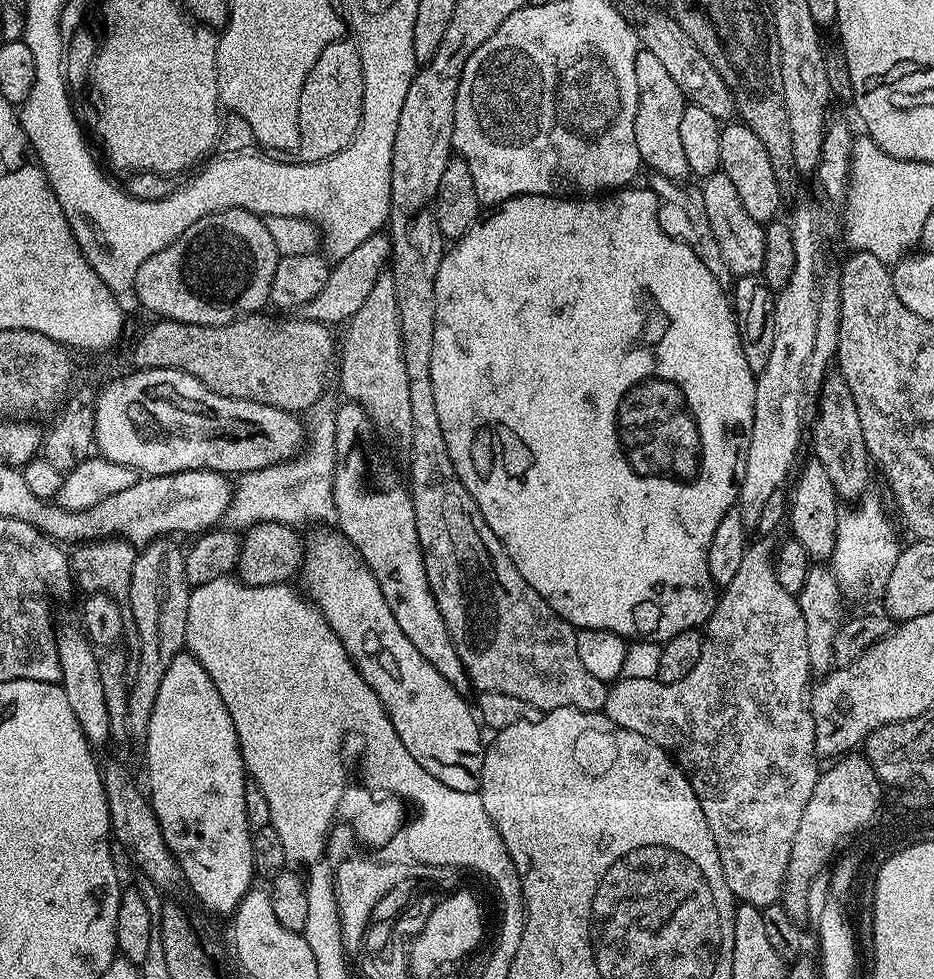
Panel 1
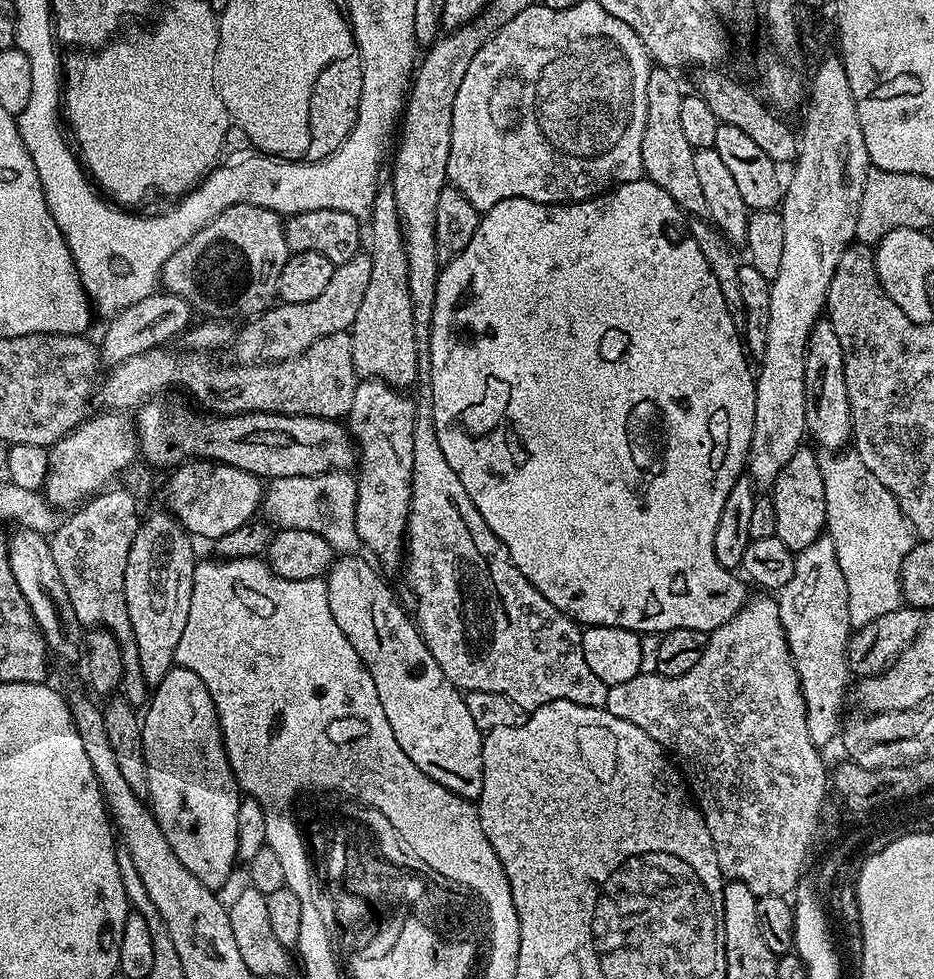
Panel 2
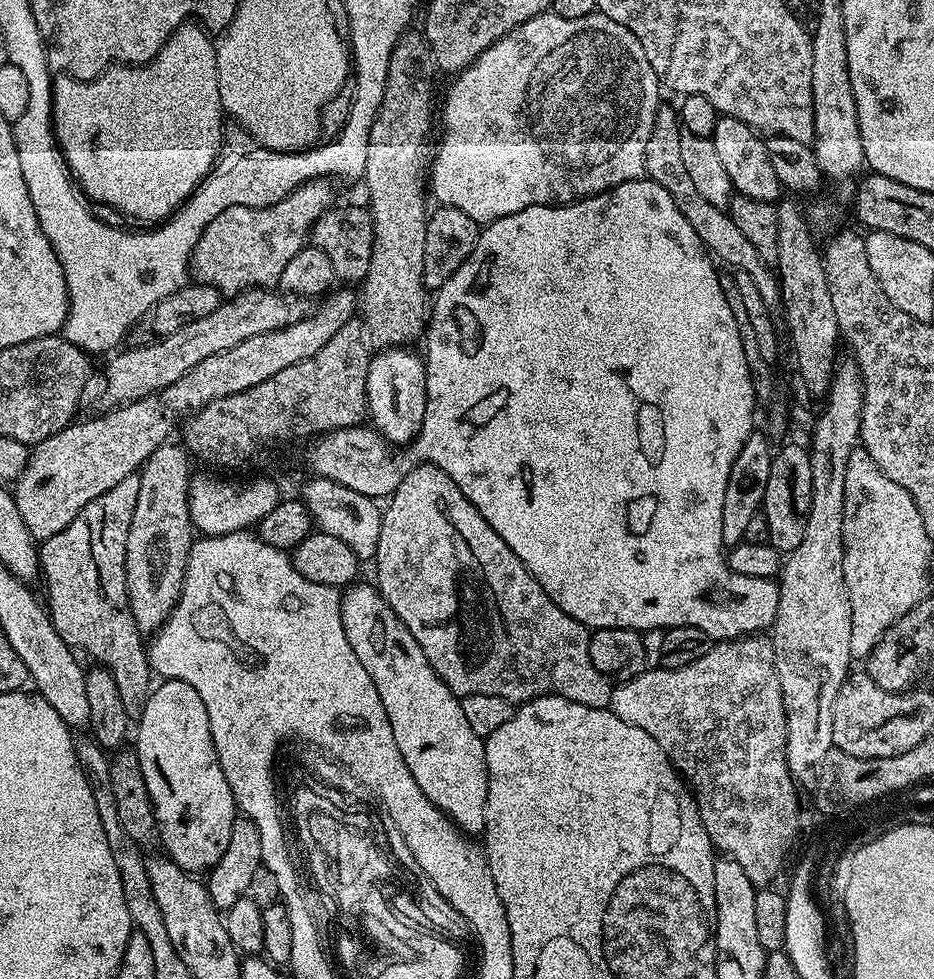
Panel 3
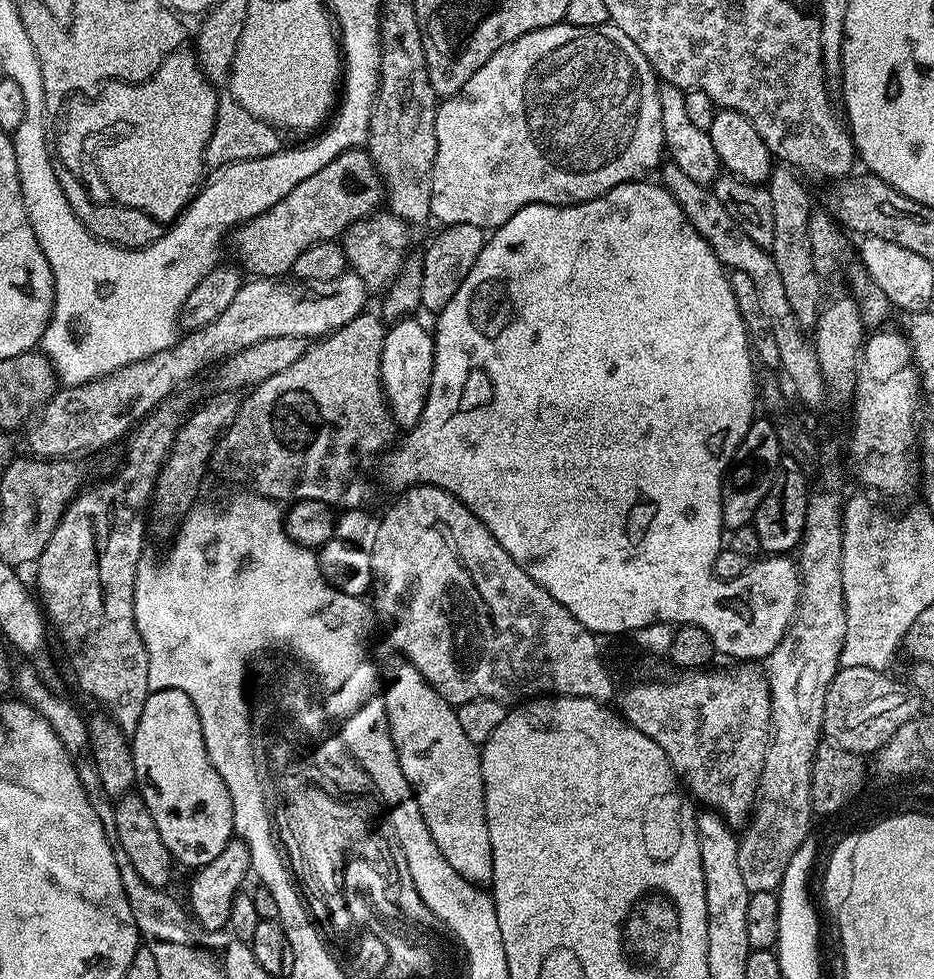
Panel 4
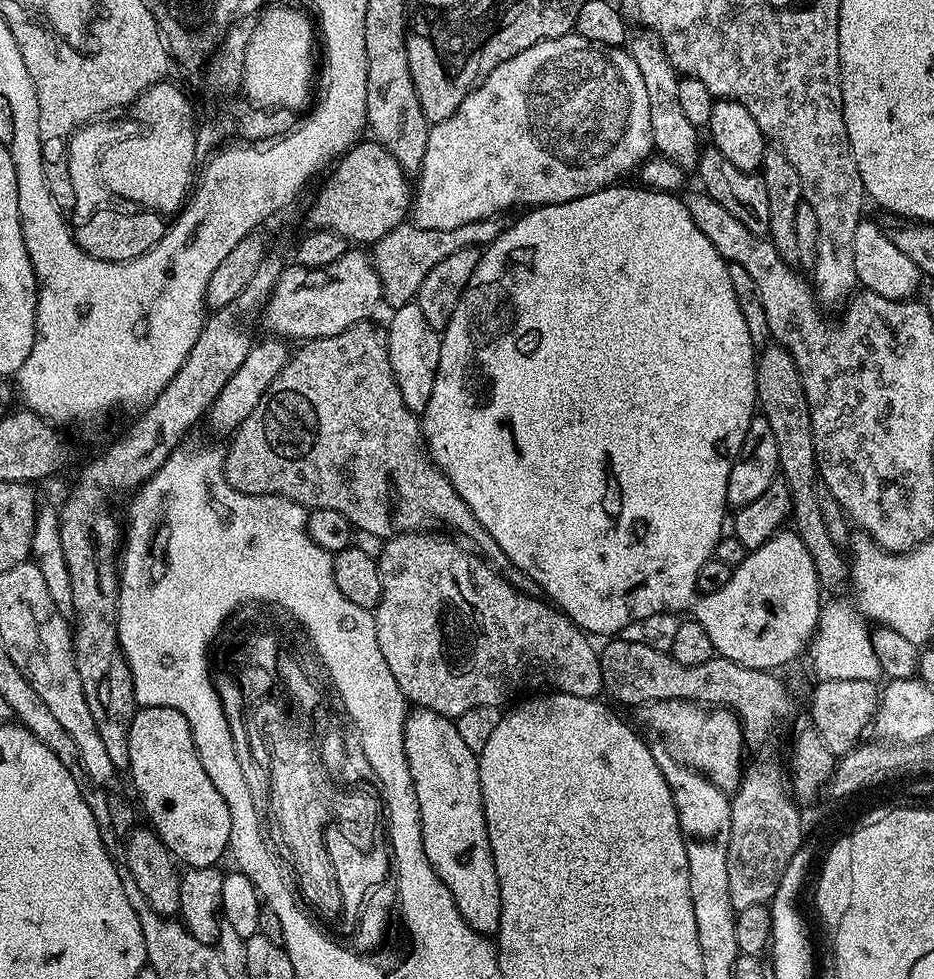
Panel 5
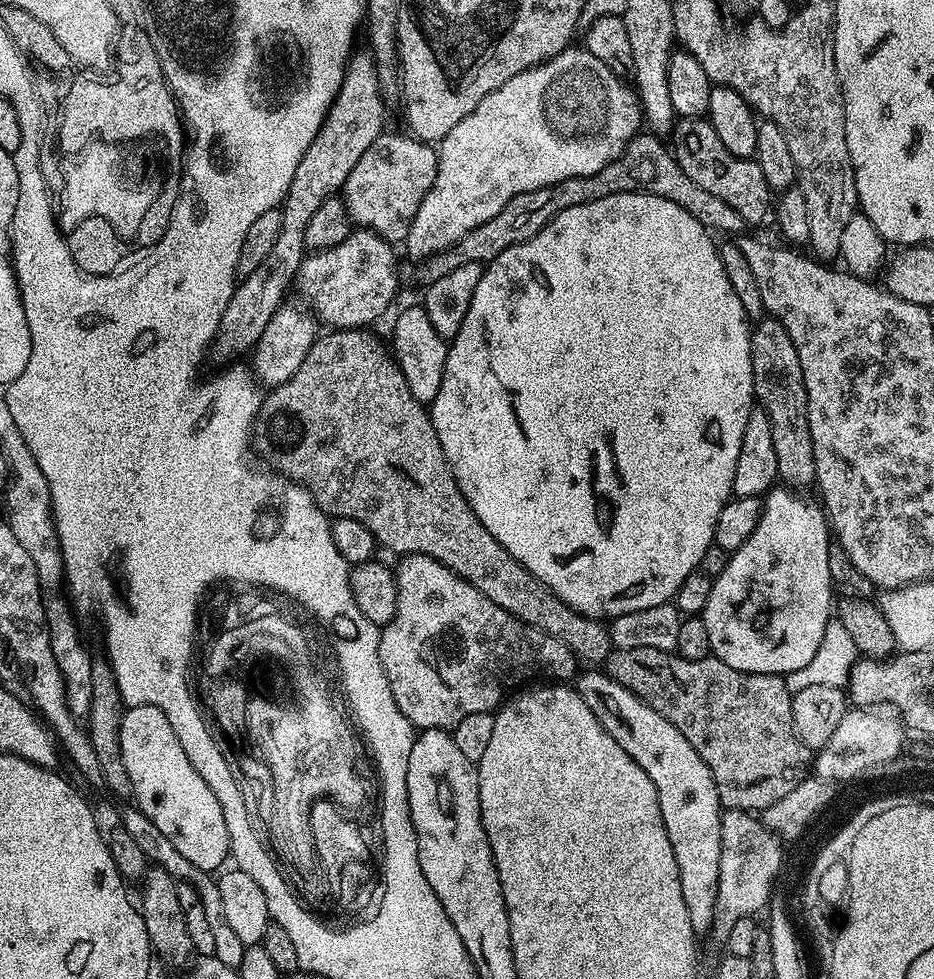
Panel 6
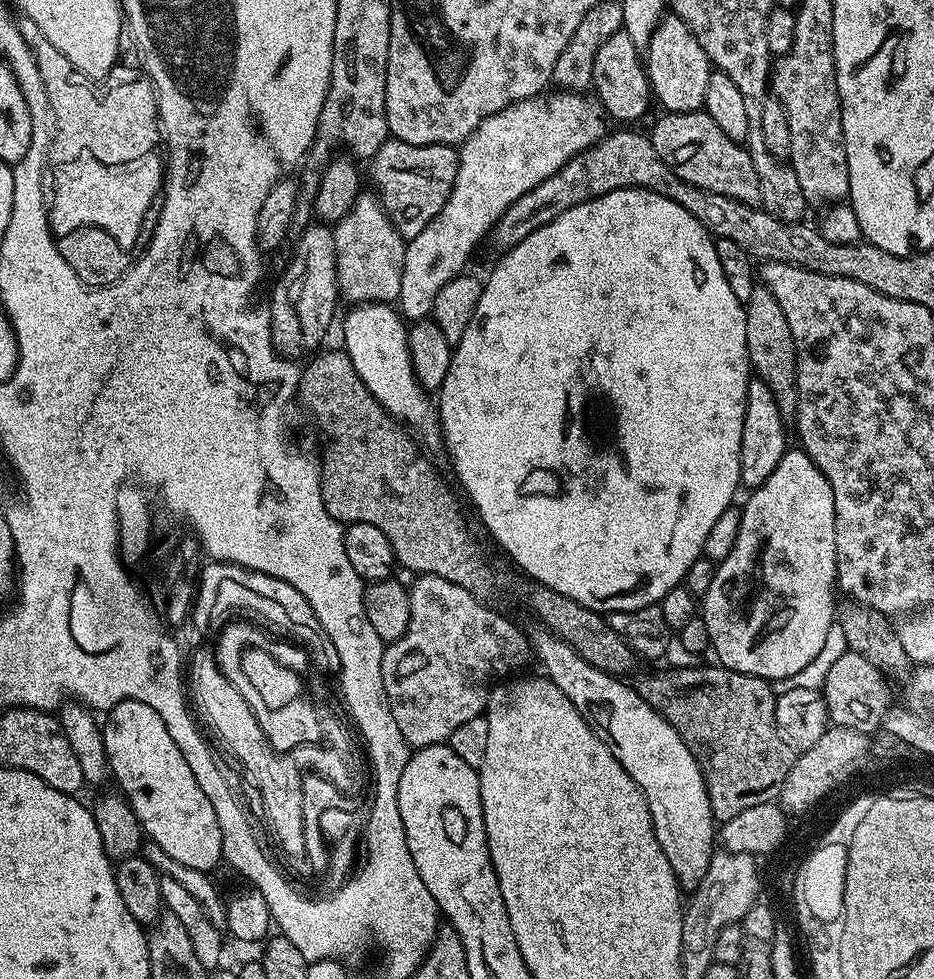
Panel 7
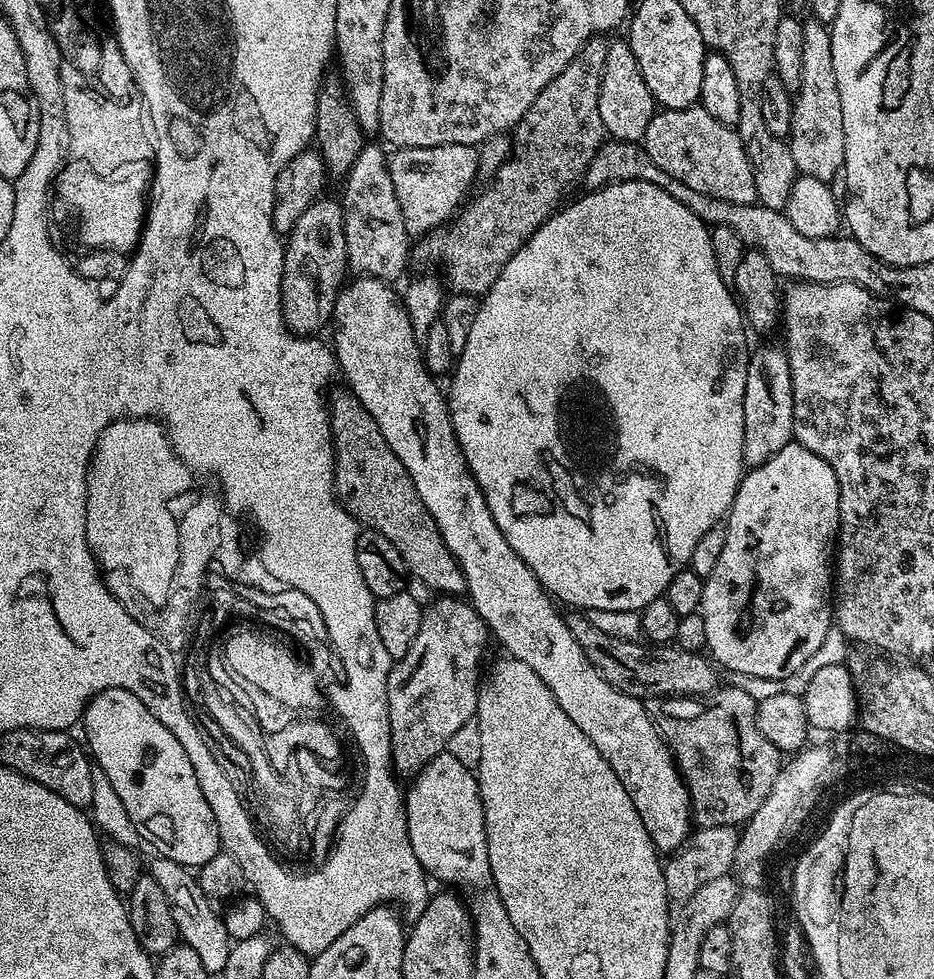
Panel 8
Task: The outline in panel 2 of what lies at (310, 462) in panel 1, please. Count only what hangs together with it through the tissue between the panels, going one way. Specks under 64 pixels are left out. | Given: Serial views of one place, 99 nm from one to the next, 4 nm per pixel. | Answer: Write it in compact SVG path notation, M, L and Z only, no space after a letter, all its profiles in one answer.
M333 470L314 474L313 476L295 476L294 478L278 478L274 482L276 488L276 520L280 528L297 528L310 530L322 538L337 553L356 554L362 545L356 529L356 476L348 470Z

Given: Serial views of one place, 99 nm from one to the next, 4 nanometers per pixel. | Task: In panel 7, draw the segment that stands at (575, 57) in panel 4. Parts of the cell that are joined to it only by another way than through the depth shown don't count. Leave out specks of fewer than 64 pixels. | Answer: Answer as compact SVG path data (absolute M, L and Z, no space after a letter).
M556 90L553 96L541 94L531 100L519 100L498 114L490 114L490 118L482 121L471 134L459 145L460 161L458 174L454 178L454 186L450 190L450 198L442 206L442 210L414 239L407 241L404 249L404 265L402 266L402 290L398 301L398 311L405 321L415 322L431 317L434 298L438 298L438 290L446 286L455 276L465 271L464 263L472 256L472 251L480 244L480 239L487 237L492 227L502 218L504 211L522 194L534 190L538 182L546 182L550 174L554 174L570 158L574 158L582 150L592 147L606 134L604 120L606 109L595 95L589 96L580 90Z

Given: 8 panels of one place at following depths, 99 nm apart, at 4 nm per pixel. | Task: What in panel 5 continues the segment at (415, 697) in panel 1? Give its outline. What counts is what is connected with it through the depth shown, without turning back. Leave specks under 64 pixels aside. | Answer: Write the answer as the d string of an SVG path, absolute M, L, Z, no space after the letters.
M419 706L405 715L404 749L420 811L426 858L450 890L464 921L481 934L499 933L500 887L484 817L477 753L462 742L462 734L449 717Z

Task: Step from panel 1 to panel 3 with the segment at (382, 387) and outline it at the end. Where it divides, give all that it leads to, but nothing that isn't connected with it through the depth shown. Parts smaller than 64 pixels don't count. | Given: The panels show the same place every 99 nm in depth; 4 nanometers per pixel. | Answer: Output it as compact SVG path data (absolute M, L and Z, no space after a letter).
M409 30L404 32L398 38L394 46L394 54L390 54L390 70L386 70L386 90L382 94L382 106L378 106L378 114L374 118L374 126L370 130L370 150L366 150L366 170L362 177L362 184L368 187L368 201L366 207L372 214L372 225L374 226L374 250L370 258L370 270L362 282L364 296L362 292L362 319L365 326L370 330L370 338L377 349L402 348L412 346L416 339L423 337L426 332L426 300L424 304L424 295L426 289L424 286L424 255L426 254L426 226L430 215L430 207L424 201L424 192L426 196L426 169L430 164L430 148L428 152L428 135L432 132L432 83L438 77L436 59L432 56L432 51L428 45L428 39L424 37L423 31Z

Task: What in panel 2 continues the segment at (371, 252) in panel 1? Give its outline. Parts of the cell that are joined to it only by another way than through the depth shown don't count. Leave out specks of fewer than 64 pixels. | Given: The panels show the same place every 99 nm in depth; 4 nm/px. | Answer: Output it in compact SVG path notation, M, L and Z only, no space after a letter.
M357 254L350 262L336 265L330 283L322 289L318 298L310 302L297 304L277 303L259 316L249 319L244 329L234 336L234 349L241 365L276 364L279 360L289 360L308 349L318 338L330 334L348 332L354 318L358 314L358 306L362 306L362 294L366 294L366 286L370 286L370 266L372 257L368 254Z

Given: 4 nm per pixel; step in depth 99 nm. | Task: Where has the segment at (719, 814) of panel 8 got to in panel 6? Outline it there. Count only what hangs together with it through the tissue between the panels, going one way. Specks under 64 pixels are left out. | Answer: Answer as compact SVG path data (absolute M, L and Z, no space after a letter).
M615 649L609 652L606 661L606 675L611 680L616 680L622 686L626 686L626 690L630 690L638 698L642 698L642 702L646 702L646 706L658 710L658 714L662 714L662 718L666 718L671 724L678 726L678 730L682 730L686 742L690 742L690 746L694 746L694 750L698 750L702 762L706 762L706 766L710 766L710 774L714 778L714 786L718 790L718 798L725 809L766 809L772 803L778 802L780 798L785 798L786 794L790 794L792 790L798 787L809 775L807 772L810 772L810 769L813 767L813 749L807 748L799 740L792 725L793 693L789 692L783 675L775 672L743 672L742 670L734 670L734 666L726 666L726 662L717 660L711 654L704 660L687 660L685 656L654 649Z

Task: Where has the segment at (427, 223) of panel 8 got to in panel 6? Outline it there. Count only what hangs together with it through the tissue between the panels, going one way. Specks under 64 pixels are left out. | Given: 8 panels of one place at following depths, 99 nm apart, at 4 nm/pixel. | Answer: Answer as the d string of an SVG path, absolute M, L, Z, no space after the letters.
M391 130L385 131L378 138L374 138L374 146L358 158L358 166L350 170L350 178L346 178L342 189L342 199L348 219L353 225L367 228L369 232L377 232L383 240L389 242L407 241L408 231L414 222L414 214L418 214L418 206L422 204L422 198L430 190L430 186L436 177L437 149L431 143L417 140L411 134L399 136Z

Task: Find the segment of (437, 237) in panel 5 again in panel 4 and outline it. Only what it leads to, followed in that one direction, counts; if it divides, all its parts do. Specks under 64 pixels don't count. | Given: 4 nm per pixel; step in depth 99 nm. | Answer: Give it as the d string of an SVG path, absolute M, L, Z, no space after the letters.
M377 210L345 229L342 247L348 260L348 268L356 272L358 278L362 278L364 287L369 293L383 294L396 280L397 274L410 255L408 232L410 232L409 225L387 210Z

